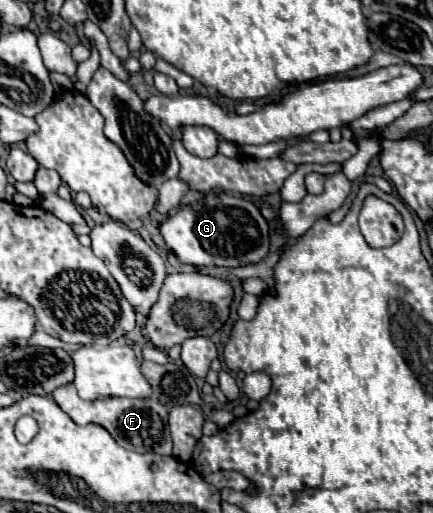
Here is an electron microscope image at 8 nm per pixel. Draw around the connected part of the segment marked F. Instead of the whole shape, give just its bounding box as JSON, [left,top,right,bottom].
[53,383,171,455]

